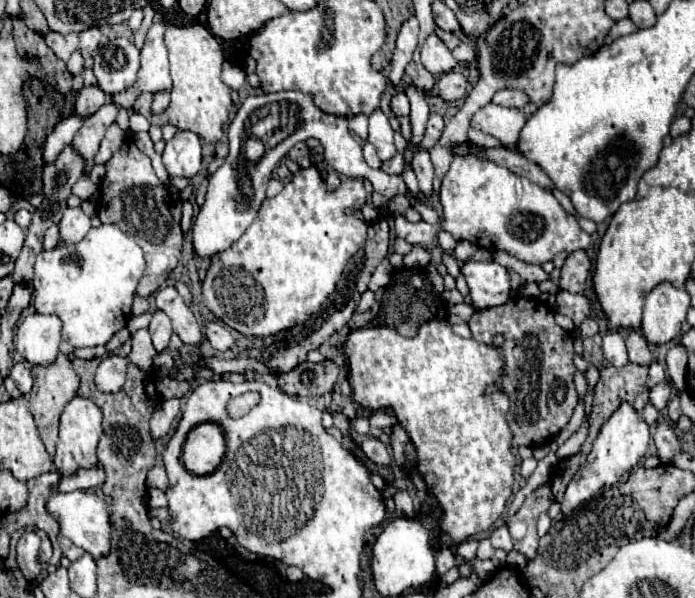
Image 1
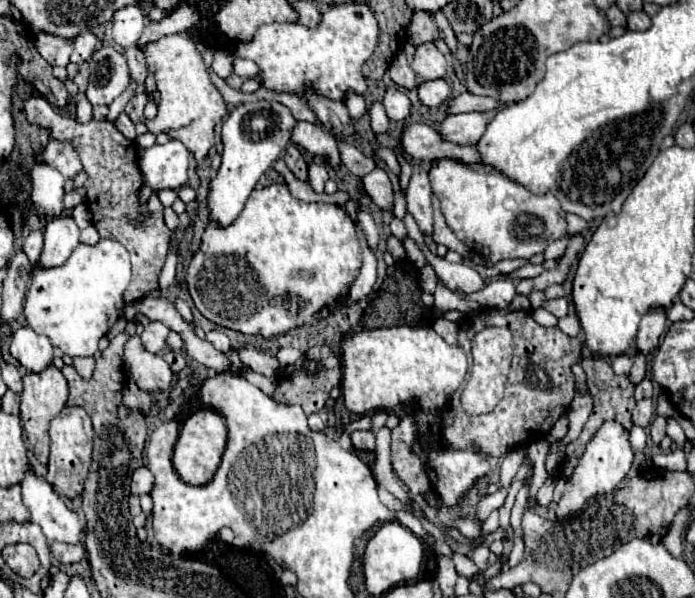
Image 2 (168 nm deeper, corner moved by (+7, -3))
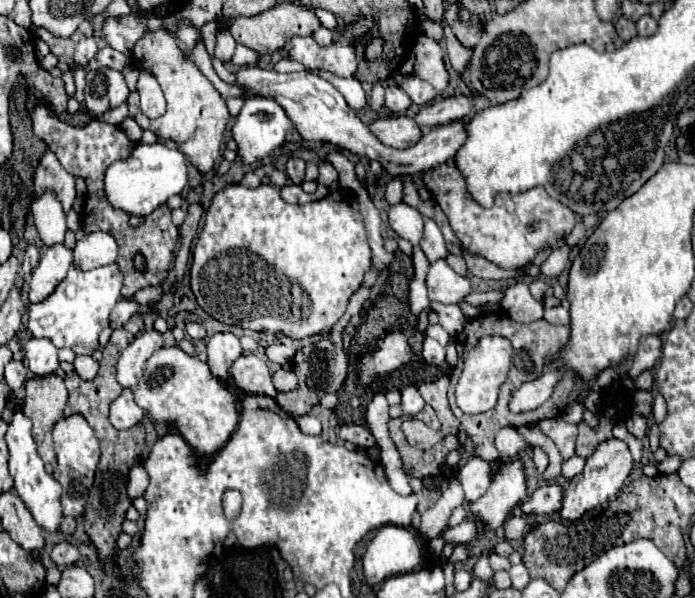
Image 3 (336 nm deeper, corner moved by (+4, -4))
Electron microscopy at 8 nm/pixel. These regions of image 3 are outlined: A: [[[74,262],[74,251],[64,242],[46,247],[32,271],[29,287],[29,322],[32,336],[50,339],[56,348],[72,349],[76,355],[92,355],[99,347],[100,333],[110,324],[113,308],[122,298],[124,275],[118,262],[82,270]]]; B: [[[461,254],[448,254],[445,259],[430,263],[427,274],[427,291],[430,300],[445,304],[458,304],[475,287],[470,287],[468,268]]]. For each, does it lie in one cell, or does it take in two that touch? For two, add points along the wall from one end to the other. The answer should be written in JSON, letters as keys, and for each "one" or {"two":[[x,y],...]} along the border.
{"A":{"two":[[73,264],[68,269],[65,277],[45,298],[31,303]]},"B":{"two":[[444,260],[458,273],[468,275]]}}

